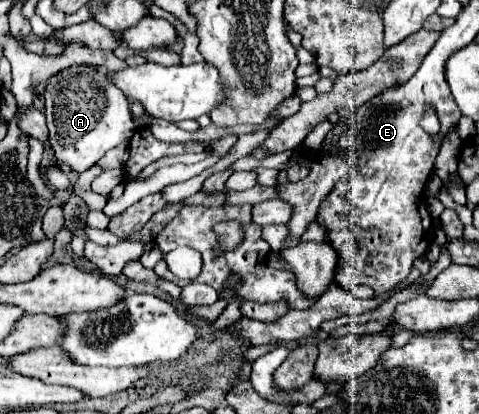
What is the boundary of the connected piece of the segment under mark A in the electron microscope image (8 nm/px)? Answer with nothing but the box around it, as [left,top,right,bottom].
[44,66,136,174]

